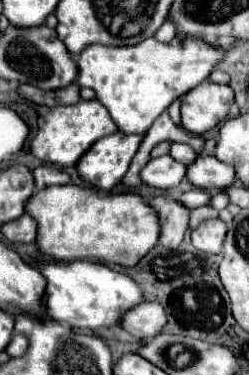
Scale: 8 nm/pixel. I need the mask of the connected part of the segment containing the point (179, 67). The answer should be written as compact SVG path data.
M151 37L127 49L89 45L77 57L77 83L81 87L91 87L97 93L97 99L111 109L111 119L115 121L119 133L141 135L171 105L171 101L205 81L225 53L227 51L215 49L201 39L191 37L175 37L171 43L159 43Z

